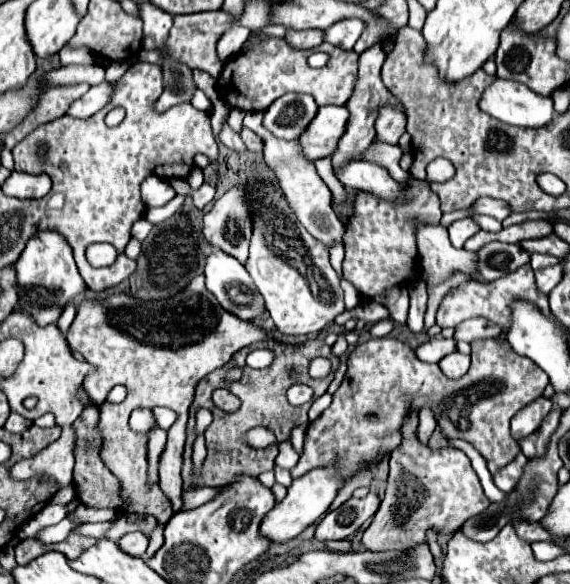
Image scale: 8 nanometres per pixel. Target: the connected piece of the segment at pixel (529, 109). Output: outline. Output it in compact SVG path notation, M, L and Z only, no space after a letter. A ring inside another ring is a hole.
M497 79L489 85L479 107L491 117L517 127L543 127L553 121L553 99L533 93L529 87Z

